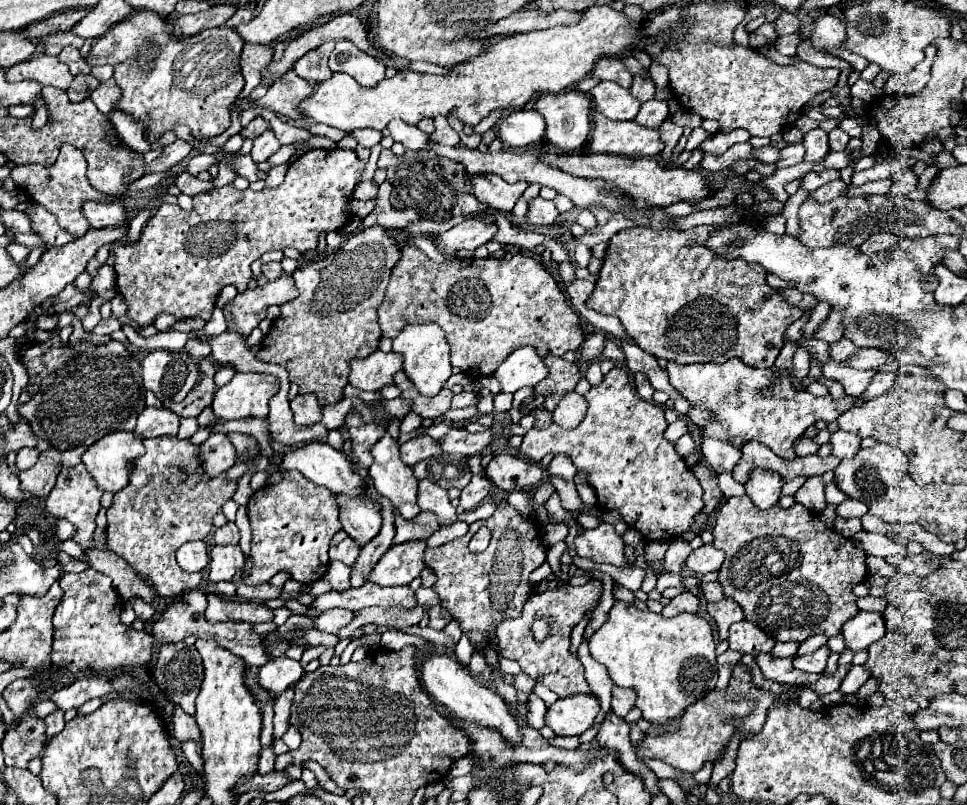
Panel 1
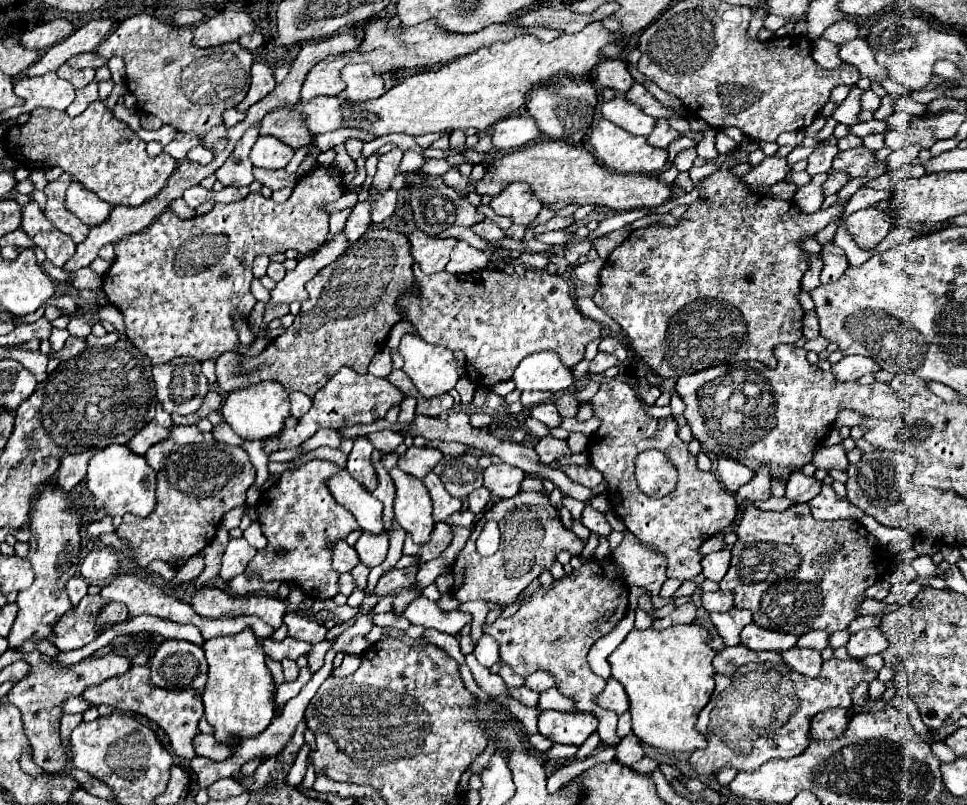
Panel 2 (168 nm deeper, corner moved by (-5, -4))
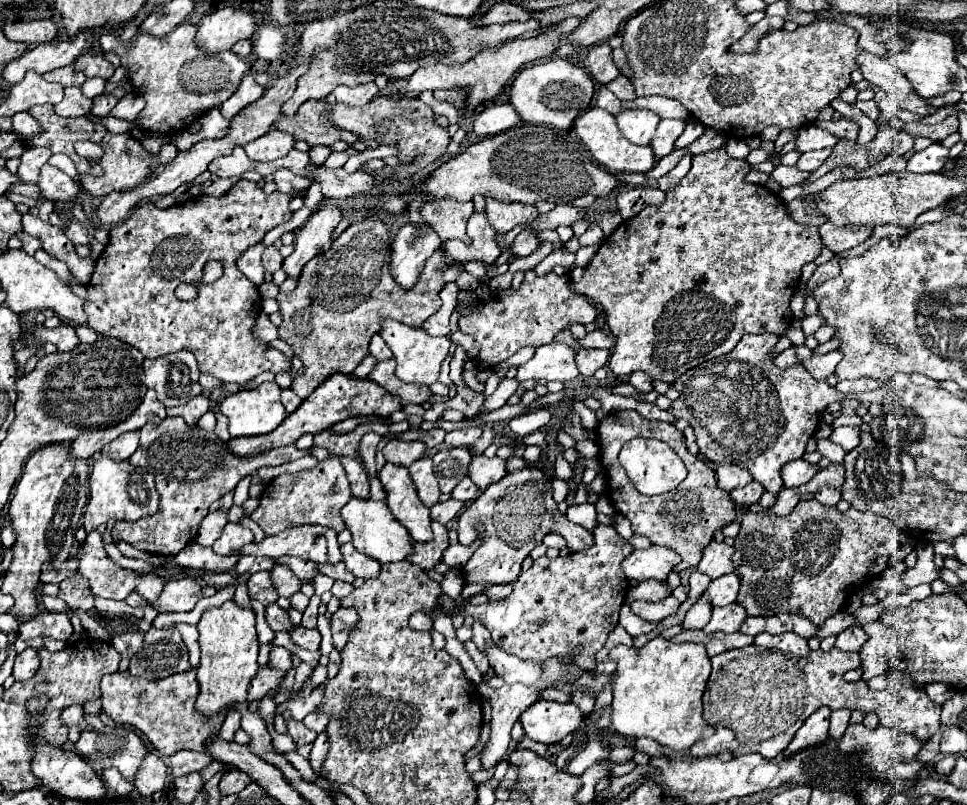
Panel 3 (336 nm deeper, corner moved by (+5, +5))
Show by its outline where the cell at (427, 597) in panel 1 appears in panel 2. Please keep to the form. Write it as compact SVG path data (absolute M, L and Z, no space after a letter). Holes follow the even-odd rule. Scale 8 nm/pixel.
M483 600L470 601L463 603L458 608L459 611L472 614L471 637L475 642L483 635L482 625L484 624L487 614L490 610L489 603Z

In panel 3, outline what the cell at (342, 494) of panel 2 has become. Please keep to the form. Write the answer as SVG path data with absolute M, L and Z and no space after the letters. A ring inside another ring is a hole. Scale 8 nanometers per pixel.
M351 497L349 503L341 509L341 517L345 521L345 527L353 533L353 545L359 551L375 557L377 561L381 563L401 561L411 553L411 537L407 529L403 529L403 525L399 525L395 517L391 517L391 511L387 509L385 501L369 501L369 499Z

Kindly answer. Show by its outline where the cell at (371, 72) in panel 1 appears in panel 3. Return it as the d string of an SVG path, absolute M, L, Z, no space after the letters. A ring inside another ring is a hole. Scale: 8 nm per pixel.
M373 81L369 83L361 83L357 87L337 87L331 93L331 99L339 101L339 103L347 103L347 105L365 105L369 103L375 95L379 93L377 85Z

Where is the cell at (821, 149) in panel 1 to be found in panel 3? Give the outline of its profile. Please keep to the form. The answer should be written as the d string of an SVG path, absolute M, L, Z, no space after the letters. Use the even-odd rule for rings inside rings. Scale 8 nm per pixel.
M825 147L825 149L819 149L819 151L807 151L799 157L797 161L797 169L799 171L815 171L823 165L823 161L831 155L831 147Z

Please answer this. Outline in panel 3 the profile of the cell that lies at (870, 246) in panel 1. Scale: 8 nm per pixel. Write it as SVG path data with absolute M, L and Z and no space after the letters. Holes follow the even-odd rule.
M825 221L819 227L819 235L823 239L823 245L829 247L833 253L841 253L847 249L853 249L855 245L869 239L873 231L873 225L835 225L831 221Z

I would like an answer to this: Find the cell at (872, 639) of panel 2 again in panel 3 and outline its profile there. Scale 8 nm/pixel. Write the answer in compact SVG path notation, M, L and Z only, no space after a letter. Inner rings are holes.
M849 627L837 635L835 647L839 651L859 651L867 639L869 635L865 633L863 627Z

